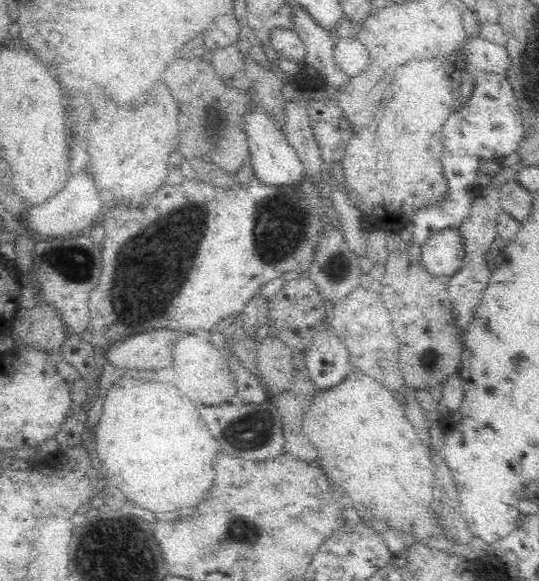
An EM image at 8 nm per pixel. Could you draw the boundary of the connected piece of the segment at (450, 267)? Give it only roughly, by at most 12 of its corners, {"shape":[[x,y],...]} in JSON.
{"shape":[[460,230],[434,232],[422,246],[421,264],[448,279],[464,262]]}

